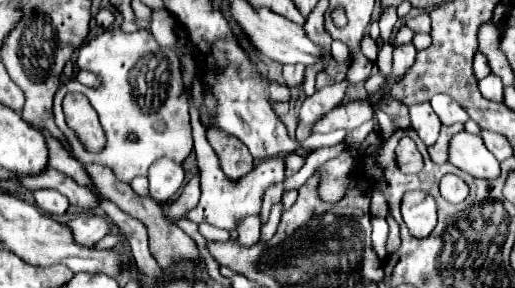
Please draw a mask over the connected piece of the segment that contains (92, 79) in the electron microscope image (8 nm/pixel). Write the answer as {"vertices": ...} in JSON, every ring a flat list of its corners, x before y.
{"vertices":[[79,70,77,72,76,79,79,80,81,84,91,86,91,88,95,88,95,86,99,86,99,84,101,84,99,76,97,76,97,74,93,74,93,72,87,72,87,70]]}

